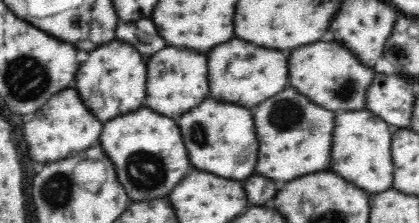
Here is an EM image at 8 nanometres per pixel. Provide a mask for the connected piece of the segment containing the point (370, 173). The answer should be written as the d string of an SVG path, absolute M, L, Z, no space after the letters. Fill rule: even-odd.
M338 111L336 121L331 170L369 193L391 188L395 169L391 157L391 125L371 111Z

